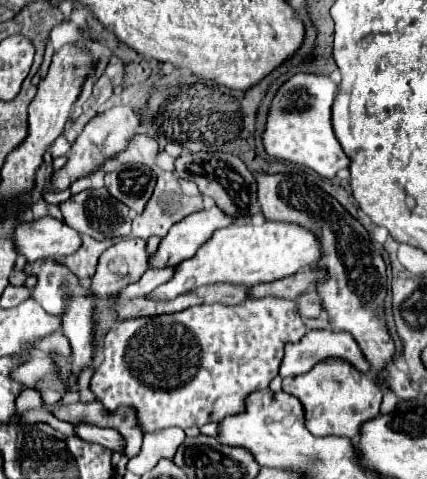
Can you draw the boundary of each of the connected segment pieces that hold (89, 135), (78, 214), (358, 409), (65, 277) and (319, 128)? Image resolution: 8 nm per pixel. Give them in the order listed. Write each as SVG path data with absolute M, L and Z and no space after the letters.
M115 106L115 110L107 110L107 112L99 114L99 116L95 116L83 128L81 136L71 146L73 154L69 154L67 166L63 170L55 170L55 174L53 174L53 188L55 190L69 188L69 182L73 182L73 178L81 178L81 174L95 172L105 160L109 160L115 154L119 154L121 150L125 150L125 146L133 138L137 126L139 126L139 118L133 114L131 106Z
M89 188L73 194L59 208L63 222L81 234L95 240L121 238L121 202L111 198L105 188Z
M323 360L315 364L309 372L283 378L283 392L297 396L305 406L305 426L313 436L347 436L355 438L359 434L361 422L379 416L379 406L383 390L373 382L373 378L357 372L345 360Z
M43 258L25 266L27 276L37 276L37 284L31 292L31 298L41 304L47 314L61 318L61 332L69 340L71 346L71 372L79 376L85 368L97 370L95 358L95 312L97 312L97 298L95 292L79 282L79 278L61 262L53 258Z
M293 74L285 80L267 112L265 130L261 134L265 152L271 158L287 160L315 170L323 178L333 178L337 170L349 166L349 158L341 150L331 128L331 104L335 98L333 82L323 74Z

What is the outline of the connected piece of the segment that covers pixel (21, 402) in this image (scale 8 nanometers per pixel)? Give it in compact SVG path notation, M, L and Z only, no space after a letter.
M25 390L19 398L17 398L17 408L19 410L27 410L27 408L41 408L41 396L37 390Z

